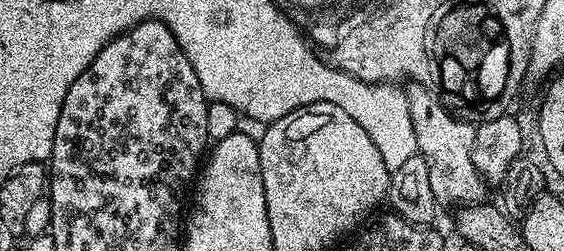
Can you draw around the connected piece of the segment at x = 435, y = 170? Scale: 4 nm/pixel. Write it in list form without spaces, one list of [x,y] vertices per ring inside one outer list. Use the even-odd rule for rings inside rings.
[[[411,83],[405,89],[408,98],[408,114],[412,114],[412,126],[416,130],[418,151],[428,162],[428,179],[432,181],[432,194],[439,205],[465,206],[487,199],[488,185],[472,162],[472,142],[475,125],[459,120],[449,107],[445,108],[429,91],[427,85]]]

